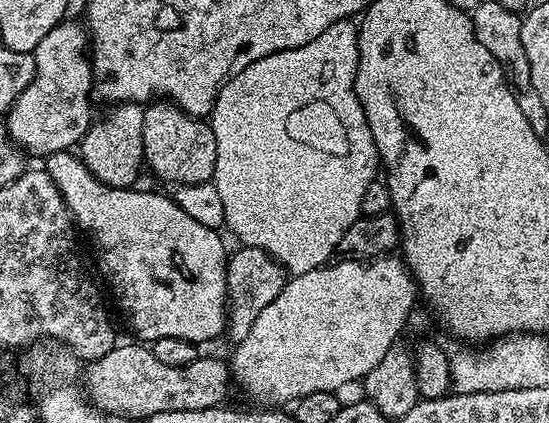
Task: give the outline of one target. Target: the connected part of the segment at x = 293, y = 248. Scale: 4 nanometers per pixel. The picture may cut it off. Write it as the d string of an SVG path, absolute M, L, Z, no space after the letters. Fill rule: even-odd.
M353 19L341 20L328 26L328 30L324 30L324 34L308 42L308 46L273 52L259 60L251 60L241 70L235 71L218 91L214 110L208 117L210 128L216 134L216 166L212 182L220 194L220 202L224 202L228 228L238 235L239 245L264 250L274 257L290 276L299 276L311 272L314 268L321 268L337 253L344 230L348 230L348 226L352 226L352 222L356 222L362 215L364 190L368 190L368 186L380 172L376 142L372 138L372 130L368 130L368 118L354 89L357 73L358 30Z

